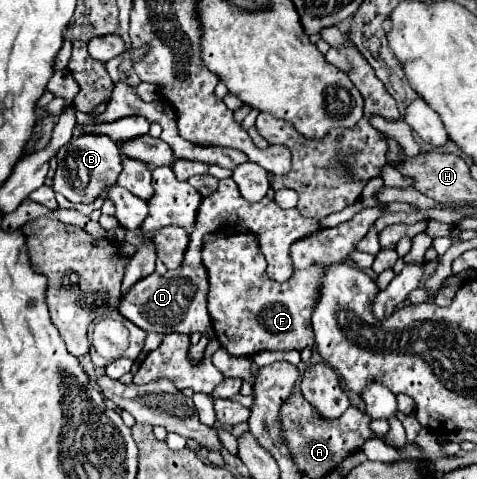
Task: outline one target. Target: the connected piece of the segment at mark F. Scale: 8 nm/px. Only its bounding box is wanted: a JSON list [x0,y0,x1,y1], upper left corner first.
[201,202,415,356]

